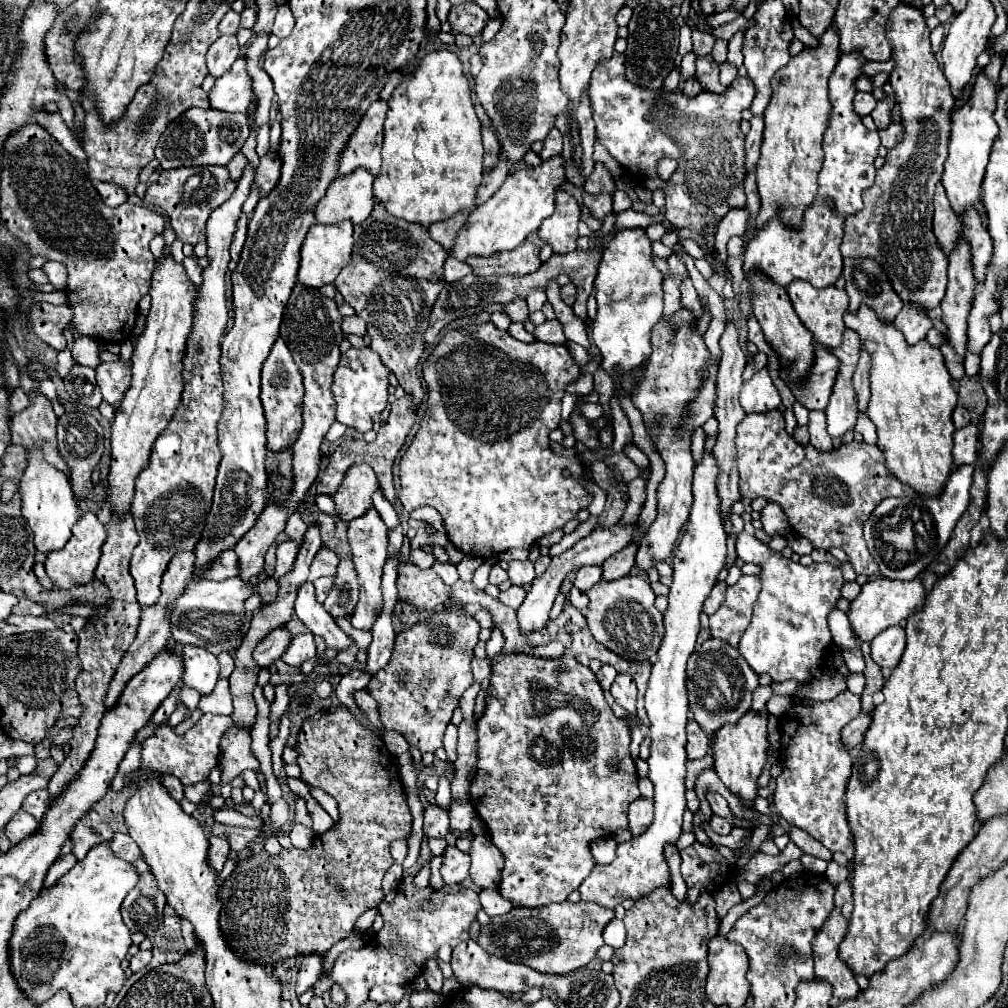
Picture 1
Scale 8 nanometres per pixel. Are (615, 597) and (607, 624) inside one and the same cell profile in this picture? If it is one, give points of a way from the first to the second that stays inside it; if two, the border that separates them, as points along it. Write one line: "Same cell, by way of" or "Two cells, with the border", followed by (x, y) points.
Same cell, by way of (617, 614)

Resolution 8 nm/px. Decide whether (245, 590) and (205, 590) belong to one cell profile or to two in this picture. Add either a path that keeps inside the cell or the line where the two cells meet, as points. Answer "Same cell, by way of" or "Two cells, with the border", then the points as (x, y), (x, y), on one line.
Same cell, by way of (225, 590)

